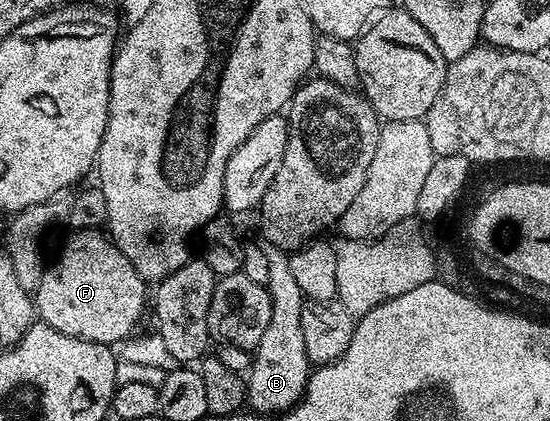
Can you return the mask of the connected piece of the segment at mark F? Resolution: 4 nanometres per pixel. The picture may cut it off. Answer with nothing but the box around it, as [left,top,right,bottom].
[35,231,147,347]

